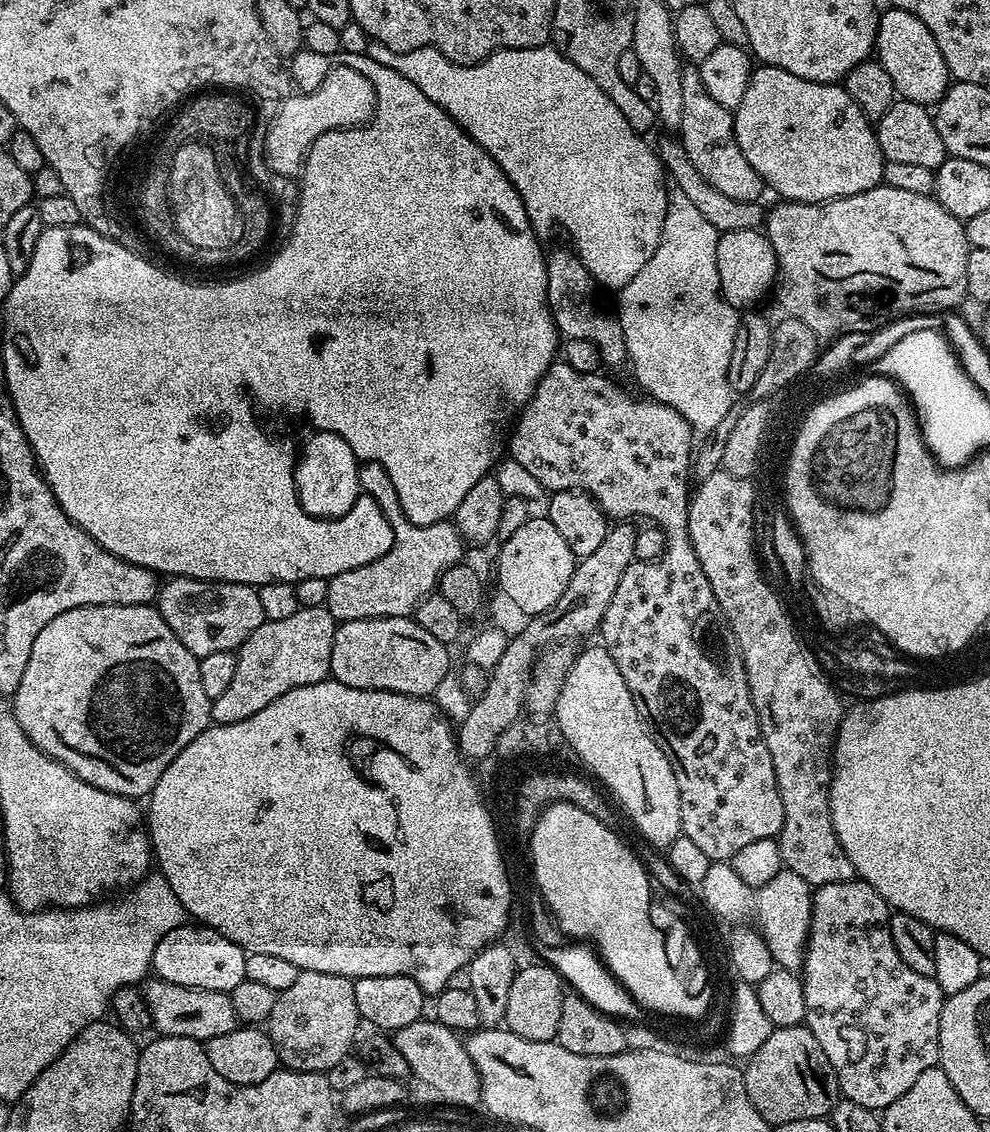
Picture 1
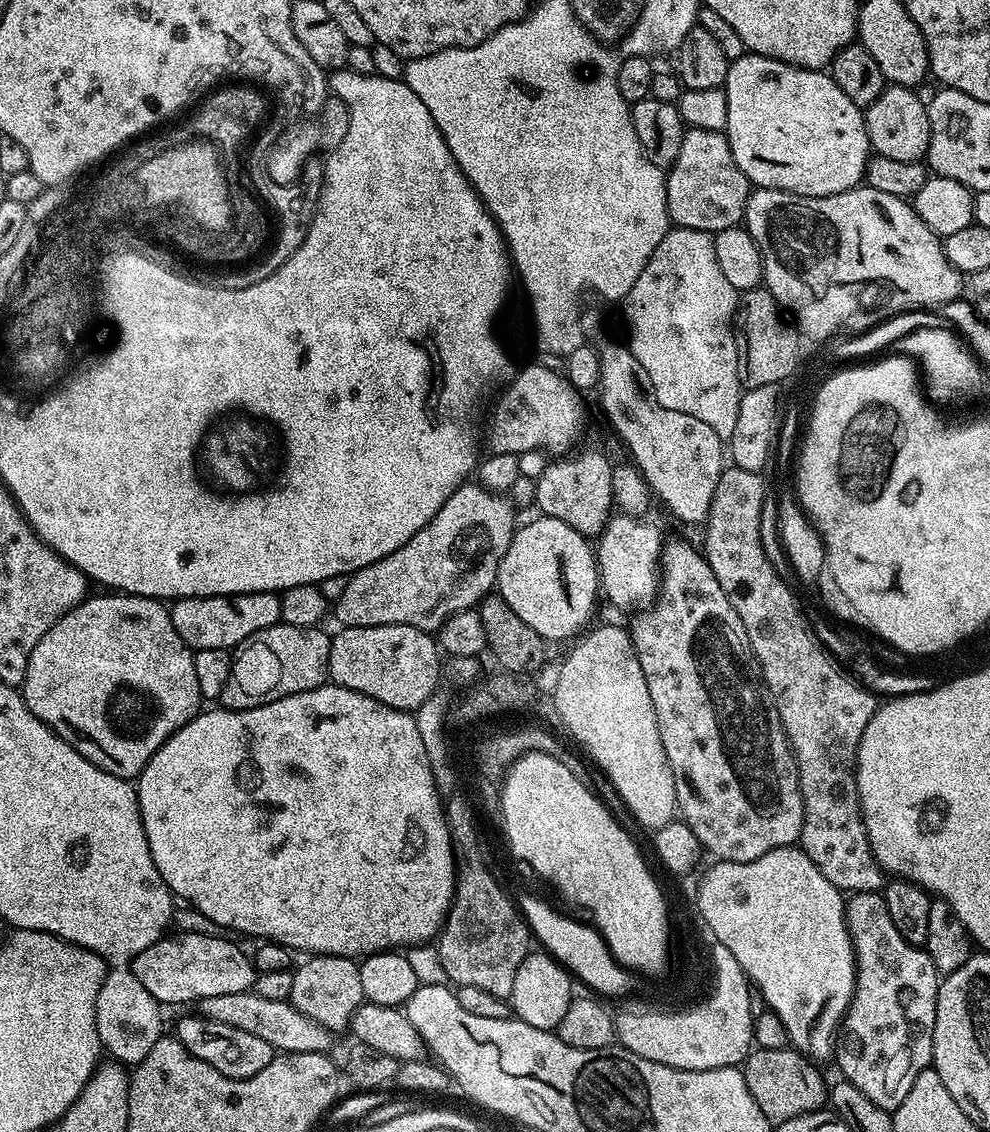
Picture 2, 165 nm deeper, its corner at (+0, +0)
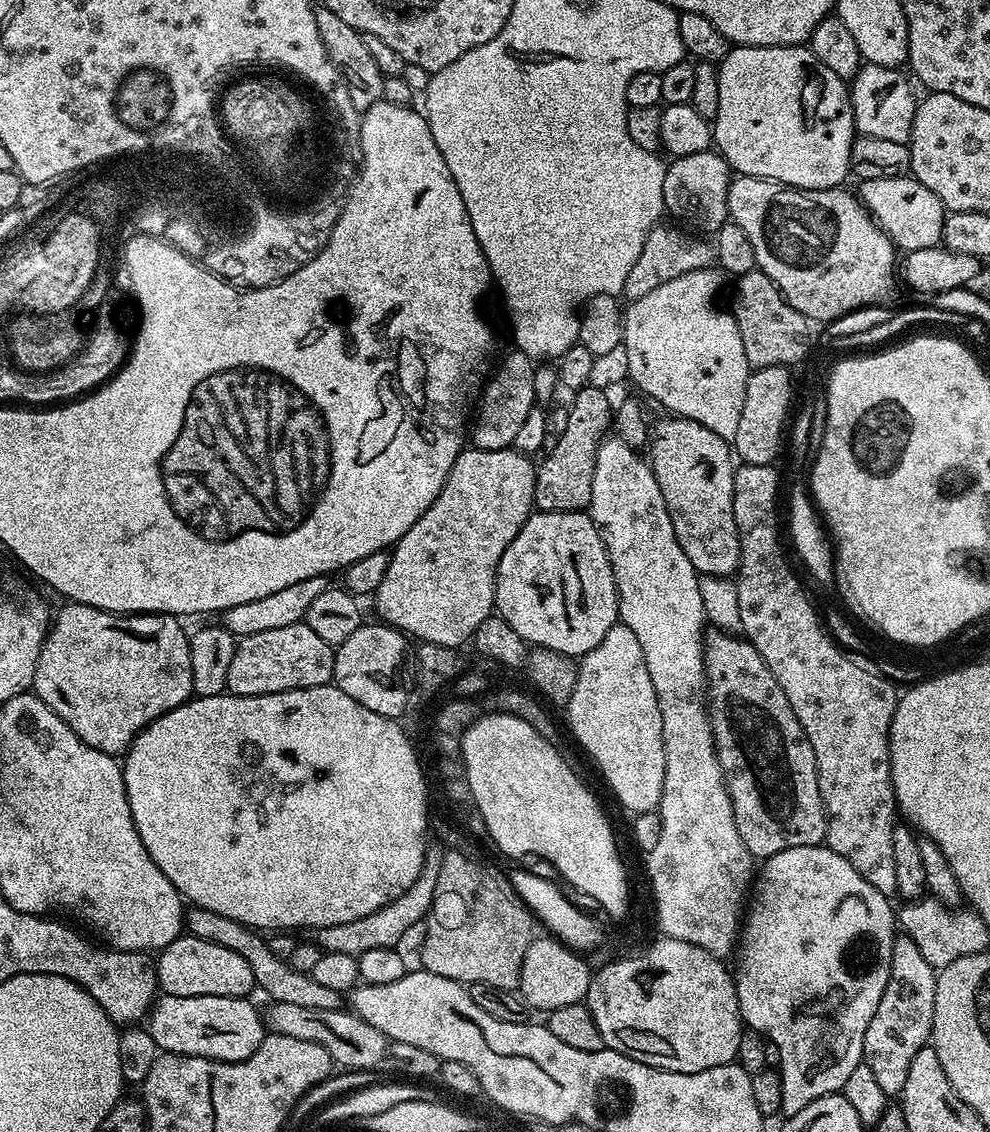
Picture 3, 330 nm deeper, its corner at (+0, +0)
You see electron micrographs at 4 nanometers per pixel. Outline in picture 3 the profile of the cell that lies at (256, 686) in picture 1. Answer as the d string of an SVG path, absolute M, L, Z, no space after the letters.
M306 623L262 630L262 634L250 634L237 643L234 662L230 662L227 691L234 696L261 696L330 684L335 657L333 645L322 642Z

